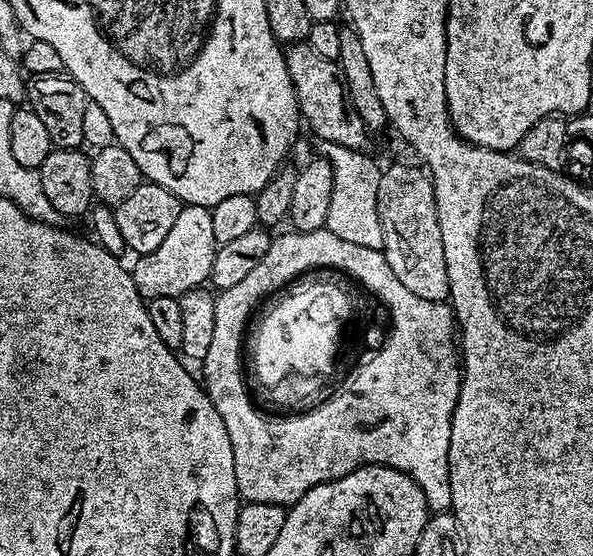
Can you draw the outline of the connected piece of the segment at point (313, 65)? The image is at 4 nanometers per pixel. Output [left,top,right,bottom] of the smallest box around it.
[285,43,369,150]

